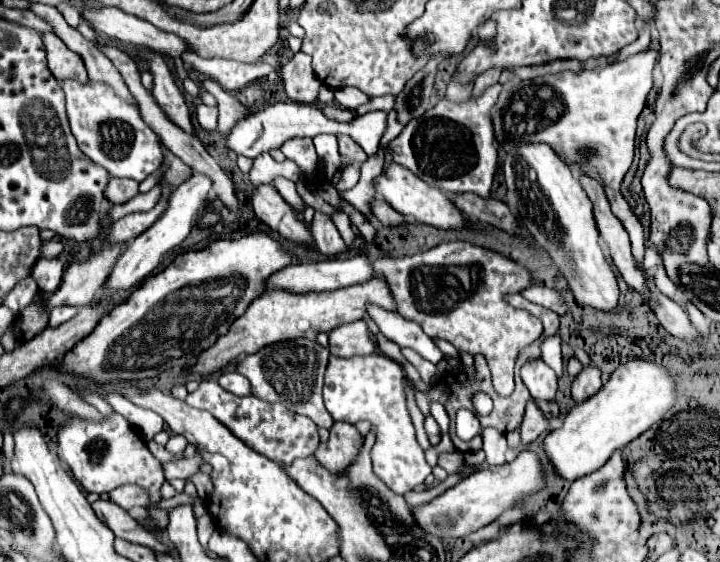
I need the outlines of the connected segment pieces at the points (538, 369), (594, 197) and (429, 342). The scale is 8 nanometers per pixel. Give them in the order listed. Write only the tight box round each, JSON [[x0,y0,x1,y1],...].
[[521,359,557,401],[579,175,651,305],[367,303,443,363]]

